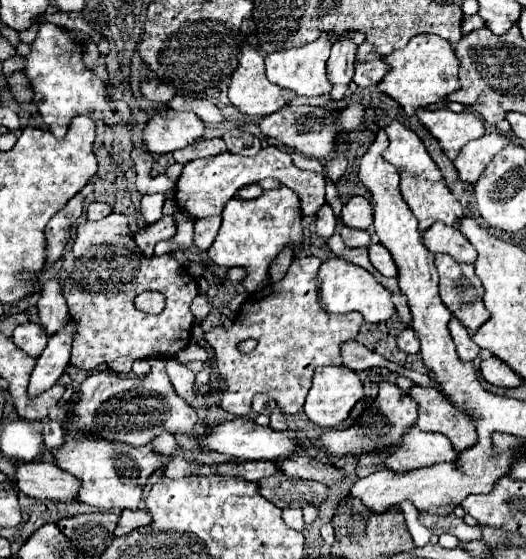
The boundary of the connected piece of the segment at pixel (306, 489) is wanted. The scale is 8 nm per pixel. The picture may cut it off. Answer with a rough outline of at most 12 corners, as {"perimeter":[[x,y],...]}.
{"perimeter":[[262,478],[258,490],[278,508],[320,506],[328,486],[288,478]]}

